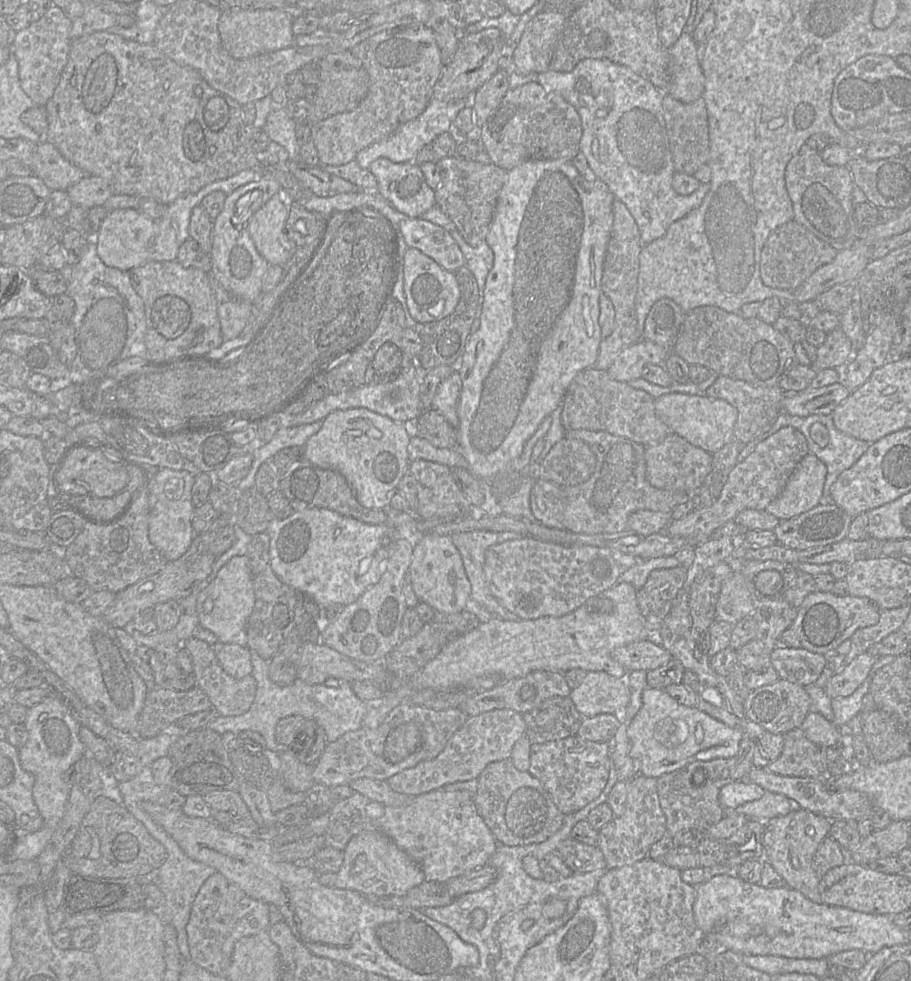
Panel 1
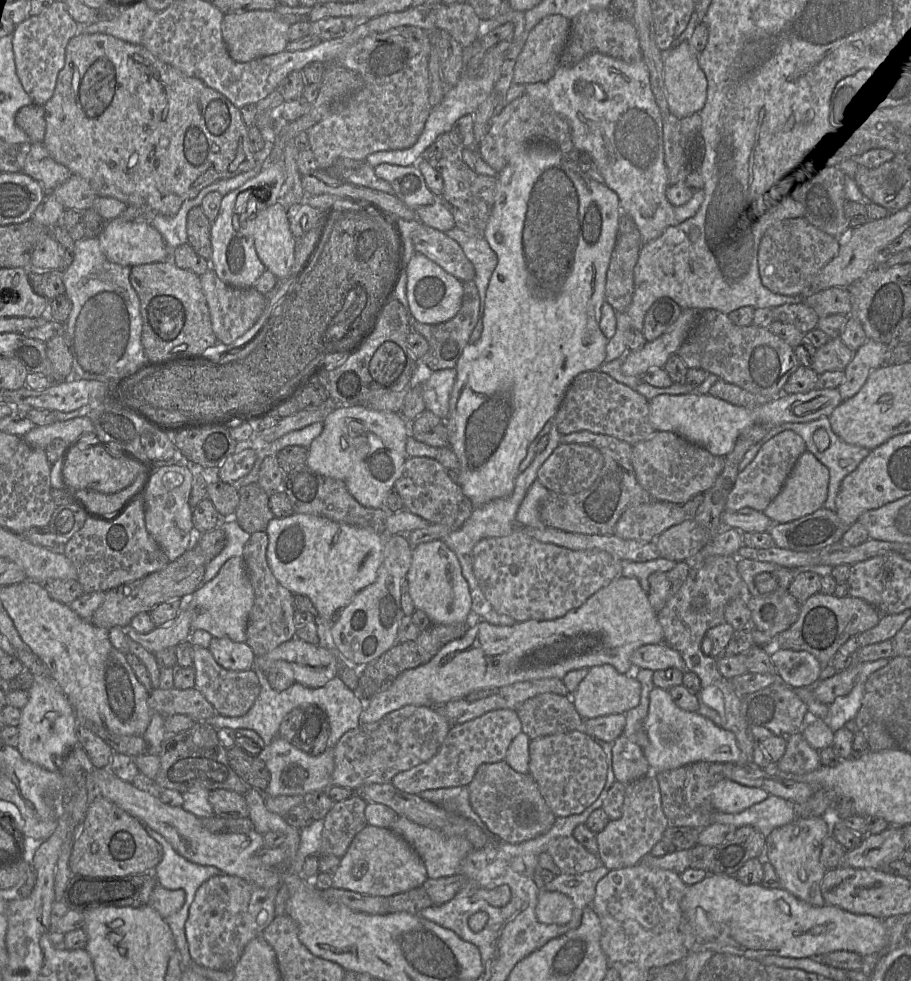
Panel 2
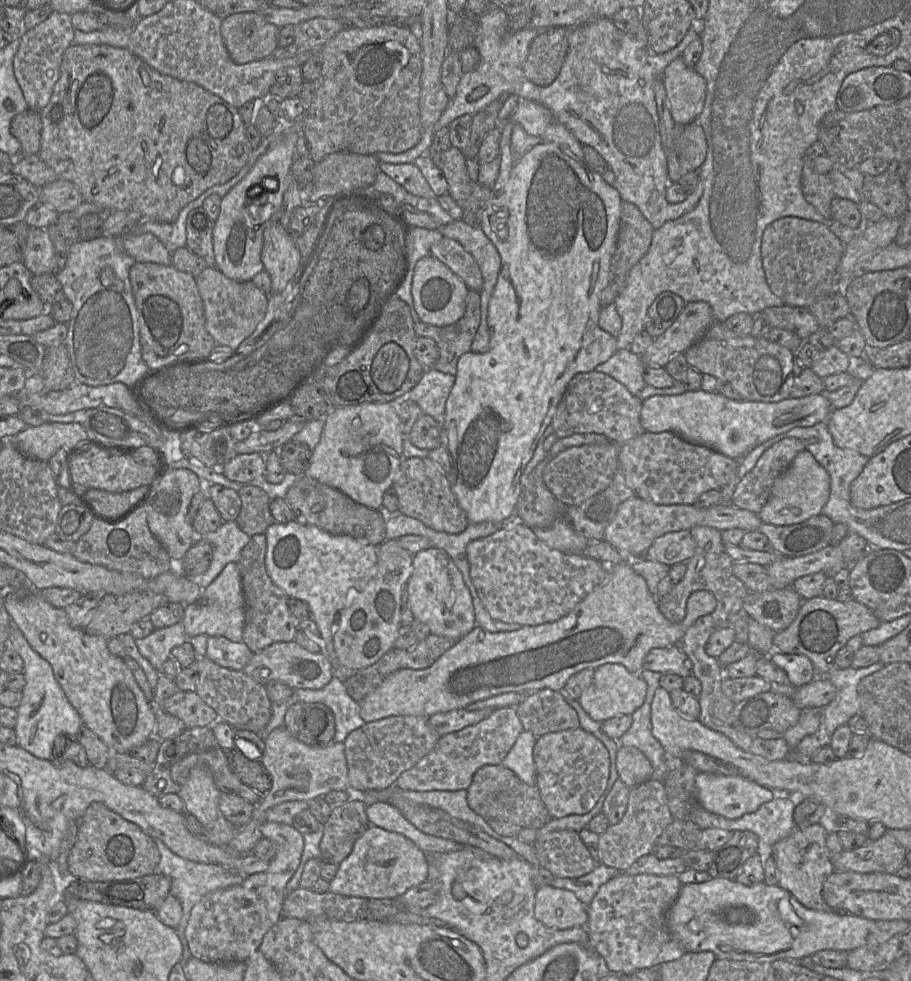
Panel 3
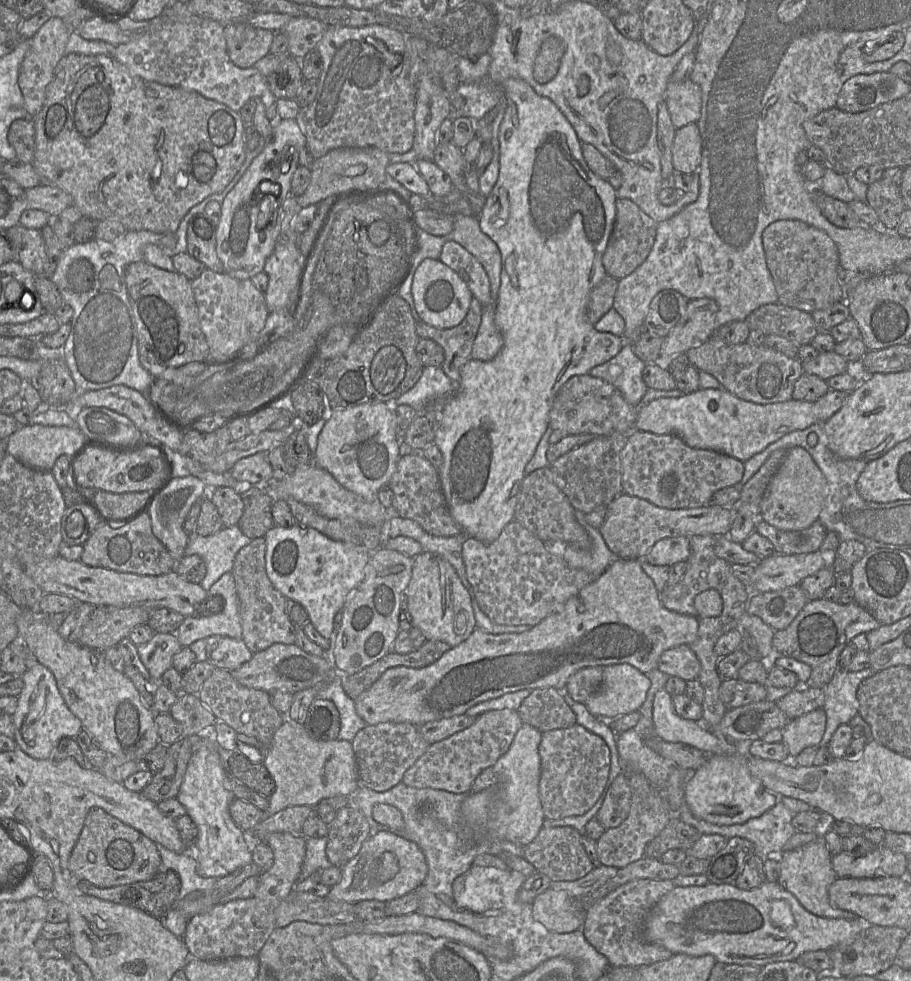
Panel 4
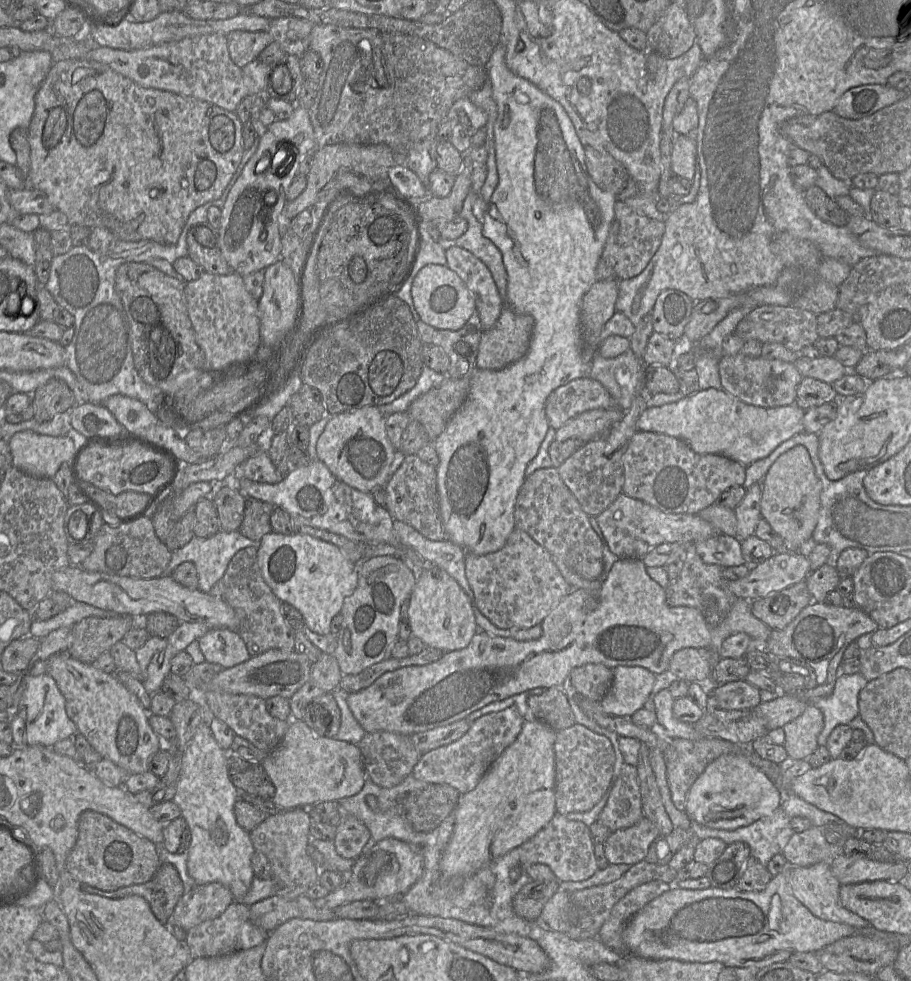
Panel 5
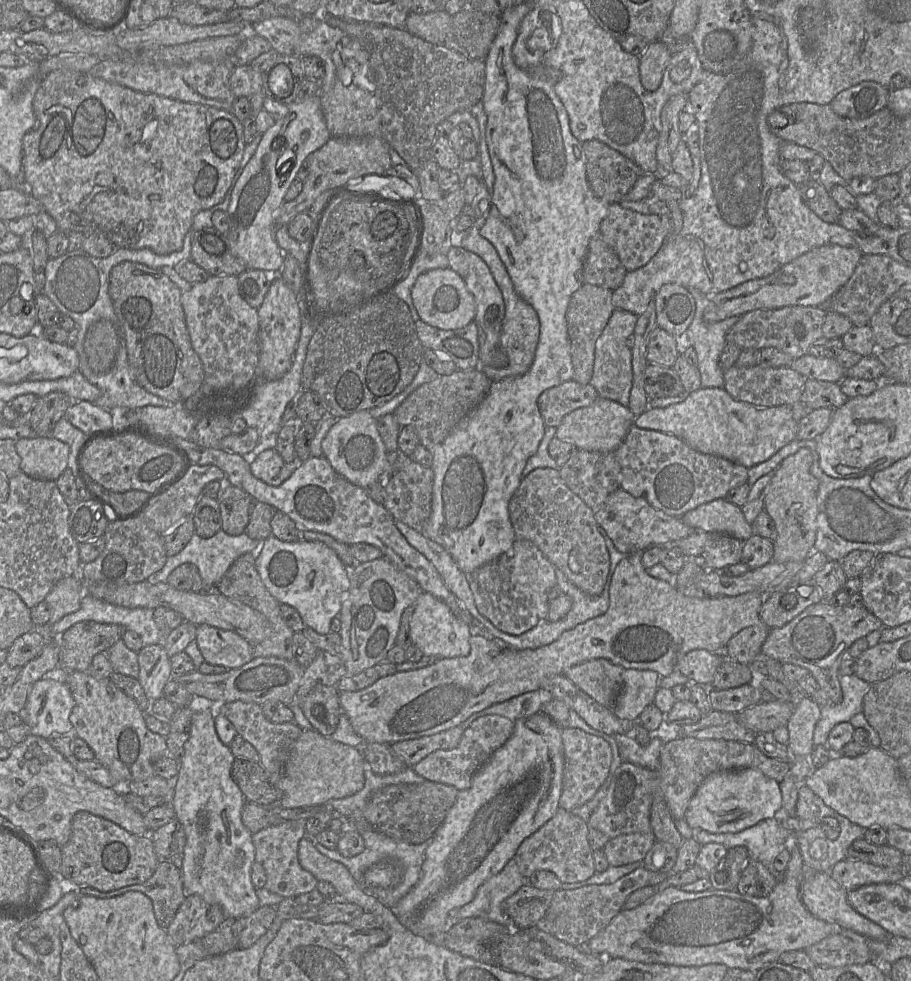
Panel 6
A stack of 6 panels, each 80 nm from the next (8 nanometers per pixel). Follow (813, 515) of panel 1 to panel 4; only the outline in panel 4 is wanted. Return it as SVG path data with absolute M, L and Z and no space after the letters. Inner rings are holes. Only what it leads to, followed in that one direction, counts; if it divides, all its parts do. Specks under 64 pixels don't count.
M759 520L755 531L766 537L776 554L795 555L818 551L827 531L817 520L811 526L796 531L784 531Z

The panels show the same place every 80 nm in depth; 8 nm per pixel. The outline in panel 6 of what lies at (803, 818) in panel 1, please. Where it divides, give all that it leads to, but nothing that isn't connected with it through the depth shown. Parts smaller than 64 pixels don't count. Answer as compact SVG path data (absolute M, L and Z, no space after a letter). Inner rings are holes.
M816 872L812 877L802 880L800 883L799 895L806 909L816 918L826 921L828 923L837 924L841 928L852 930L860 935L868 937L870 939L878 941L887 941L889 935L886 930L880 927L878 924L872 922L868 918L859 914L847 900L848 891L837 883L830 875L830 873Z

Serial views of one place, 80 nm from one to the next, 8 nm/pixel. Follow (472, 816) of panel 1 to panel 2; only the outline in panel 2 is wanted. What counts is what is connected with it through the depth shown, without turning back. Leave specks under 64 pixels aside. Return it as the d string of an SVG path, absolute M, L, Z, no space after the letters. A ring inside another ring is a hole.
M398 816L390 827L417 852L429 878L437 879L459 873L465 857L474 849L463 836L449 836L438 830Z

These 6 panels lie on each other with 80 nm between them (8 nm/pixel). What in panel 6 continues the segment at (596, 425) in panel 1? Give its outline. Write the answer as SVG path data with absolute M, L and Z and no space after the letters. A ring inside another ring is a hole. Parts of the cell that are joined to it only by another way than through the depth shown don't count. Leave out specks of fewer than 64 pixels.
M572 379L545 390L538 398L538 407L545 425L557 428L566 415L593 404L598 398L591 383L583 385Z

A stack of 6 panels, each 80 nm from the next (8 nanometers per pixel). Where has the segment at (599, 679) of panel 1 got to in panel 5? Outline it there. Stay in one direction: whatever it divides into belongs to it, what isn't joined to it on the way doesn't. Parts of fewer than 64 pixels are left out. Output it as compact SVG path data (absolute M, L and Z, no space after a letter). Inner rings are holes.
M617 666L612 669L611 686L599 704L608 714L631 717L637 710L644 708L656 674L638 666Z

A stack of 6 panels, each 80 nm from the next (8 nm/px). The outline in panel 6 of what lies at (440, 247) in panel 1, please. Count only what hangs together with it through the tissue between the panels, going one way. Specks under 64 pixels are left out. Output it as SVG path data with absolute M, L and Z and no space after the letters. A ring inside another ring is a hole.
M451 247L447 253L449 267L464 280L476 303L475 322L479 330L479 359L481 365L504 367L508 358L500 346L500 335L505 318L505 303L502 292L497 285L489 267L477 254L461 247Z

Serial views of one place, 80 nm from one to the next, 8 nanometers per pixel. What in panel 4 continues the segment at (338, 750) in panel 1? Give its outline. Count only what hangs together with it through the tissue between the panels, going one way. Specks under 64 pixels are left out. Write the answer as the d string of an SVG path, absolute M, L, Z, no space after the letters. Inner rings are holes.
M394 722L366 725L358 731L351 744L357 764L359 786L377 792L387 791L399 784L404 773L429 747L429 743L419 732L419 726Z

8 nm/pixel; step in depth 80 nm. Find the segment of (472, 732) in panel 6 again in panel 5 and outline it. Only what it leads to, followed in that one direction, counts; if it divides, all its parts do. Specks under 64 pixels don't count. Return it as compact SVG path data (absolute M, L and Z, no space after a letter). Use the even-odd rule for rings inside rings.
M506 708L479 717L458 740L421 755L411 775L422 782L448 785L460 795L472 791L490 765L511 745L520 733L525 719L514 709Z

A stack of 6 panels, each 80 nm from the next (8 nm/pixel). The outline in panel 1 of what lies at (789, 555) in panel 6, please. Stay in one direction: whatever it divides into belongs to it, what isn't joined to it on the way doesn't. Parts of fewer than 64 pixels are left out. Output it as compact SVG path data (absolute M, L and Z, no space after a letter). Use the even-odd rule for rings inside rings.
M809 452L797 465L780 495L770 502L765 510L779 520L788 520L812 509L823 496L826 474L826 465Z

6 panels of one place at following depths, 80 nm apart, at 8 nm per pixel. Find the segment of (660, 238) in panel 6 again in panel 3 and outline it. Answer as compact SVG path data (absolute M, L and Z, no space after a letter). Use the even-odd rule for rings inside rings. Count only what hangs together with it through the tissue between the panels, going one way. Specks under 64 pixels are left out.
M622 201L616 249L610 264L611 280L618 285L618 293L625 286L631 269L648 252L654 231L635 204Z

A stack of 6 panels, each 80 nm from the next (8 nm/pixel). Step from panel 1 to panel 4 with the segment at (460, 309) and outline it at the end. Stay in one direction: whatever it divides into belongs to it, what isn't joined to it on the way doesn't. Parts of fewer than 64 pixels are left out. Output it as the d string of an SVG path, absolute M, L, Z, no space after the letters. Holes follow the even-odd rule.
M473 298L466 317L455 327L441 329L424 321L415 322L419 338L431 339L442 347L444 361L441 369L454 383L460 381L461 366L472 359L472 347L482 321L482 313L481 303Z

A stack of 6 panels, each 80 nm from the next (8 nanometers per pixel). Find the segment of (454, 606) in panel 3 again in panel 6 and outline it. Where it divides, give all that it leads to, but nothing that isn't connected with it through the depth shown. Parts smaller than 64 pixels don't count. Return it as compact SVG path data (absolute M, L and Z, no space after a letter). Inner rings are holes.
M422 592L414 603L409 622L411 642L426 656L454 658L466 656L470 652L471 627L456 618L449 607L428 592Z

